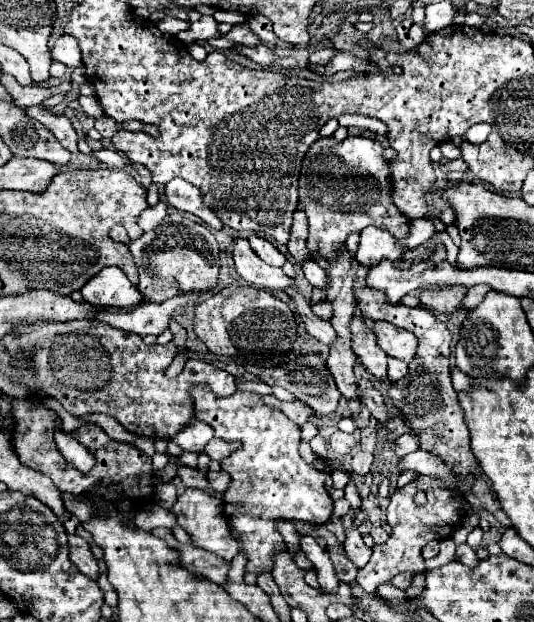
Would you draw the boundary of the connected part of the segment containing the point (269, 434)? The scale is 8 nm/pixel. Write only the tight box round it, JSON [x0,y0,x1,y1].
[190,384,332,574]

